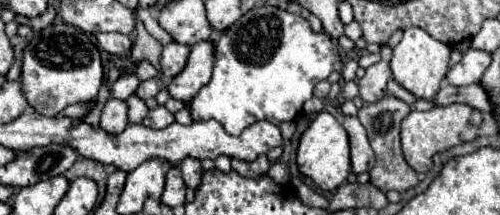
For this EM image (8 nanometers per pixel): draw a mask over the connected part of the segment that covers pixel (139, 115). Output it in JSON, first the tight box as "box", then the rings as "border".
{"box":[126,93,148,123],"border":[[[132,93],[126,101],[128,101],[128,107],[130,107],[130,111],[128,111],[128,121],[140,123],[140,121],[146,117],[146,113],[148,113],[146,103],[144,103],[136,93]]]}

